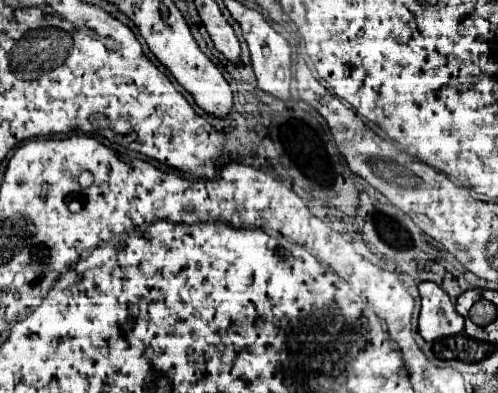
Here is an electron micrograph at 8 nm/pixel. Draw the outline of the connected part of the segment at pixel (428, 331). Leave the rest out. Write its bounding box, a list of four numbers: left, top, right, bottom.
[419,283,465,343]

